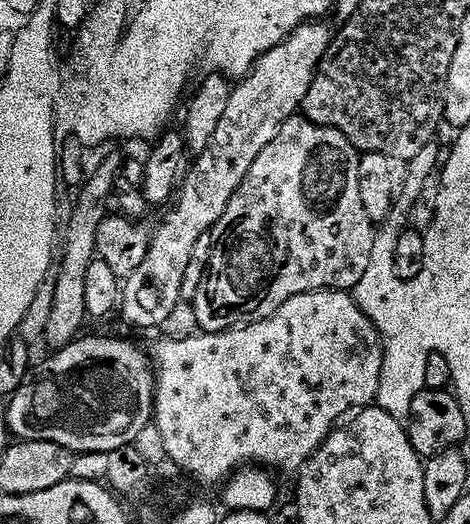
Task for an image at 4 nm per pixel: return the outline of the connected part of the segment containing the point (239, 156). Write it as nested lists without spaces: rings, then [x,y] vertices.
[[[317,20],[299,26],[282,44],[260,55],[252,71],[233,89],[230,104],[226,104],[226,116],[218,123],[214,140],[210,140],[193,166],[191,163],[179,187],[174,202],[176,210],[157,228],[156,234],[154,230],[146,260],[142,260],[138,269],[123,283],[122,314],[124,310],[124,318],[130,325],[140,330],[152,330],[175,312],[176,305],[181,305],[180,289],[182,280],[186,280],[190,256],[194,256],[194,244],[222,220],[234,192],[242,180],[246,180],[246,172],[250,172],[254,160],[262,156],[262,148],[271,144],[282,124],[303,107],[316,69],[332,47],[334,30],[324,24]]]

